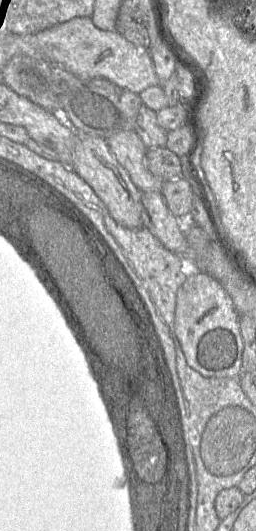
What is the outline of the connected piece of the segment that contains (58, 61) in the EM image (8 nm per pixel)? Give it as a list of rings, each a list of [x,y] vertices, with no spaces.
[[[76,17],[36,33],[35,36],[43,48],[50,49],[55,65],[82,80],[103,78],[138,95],[148,87],[160,84],[148,50],[130,43],[117,31],[100,29],[92,17]]]

